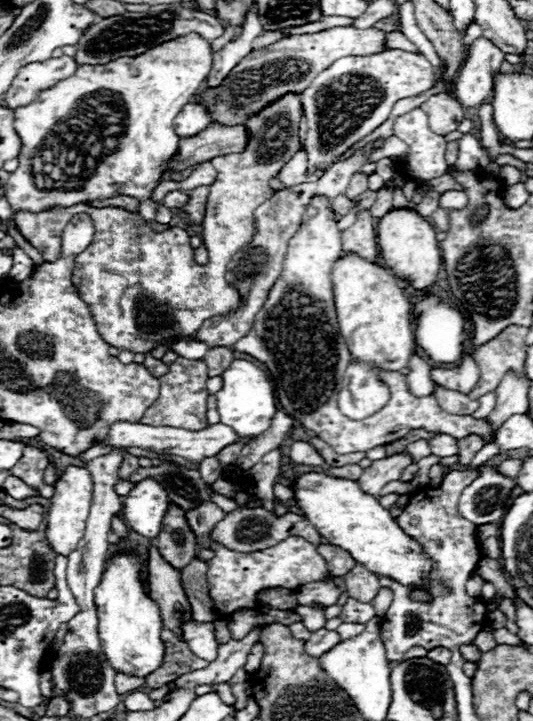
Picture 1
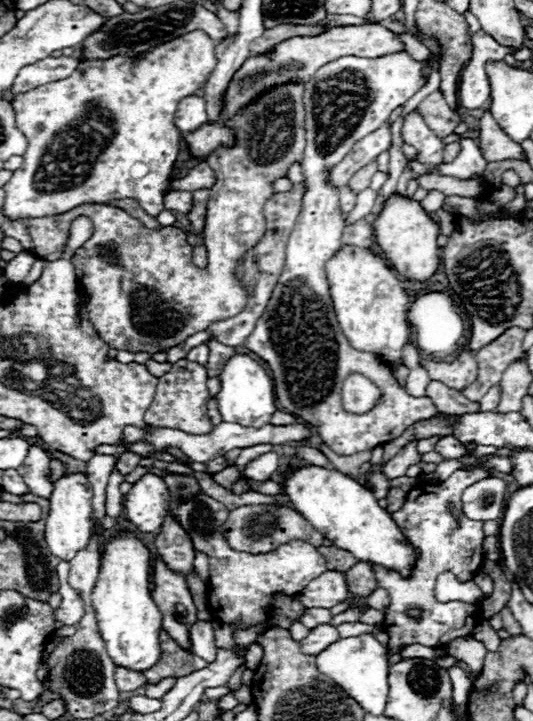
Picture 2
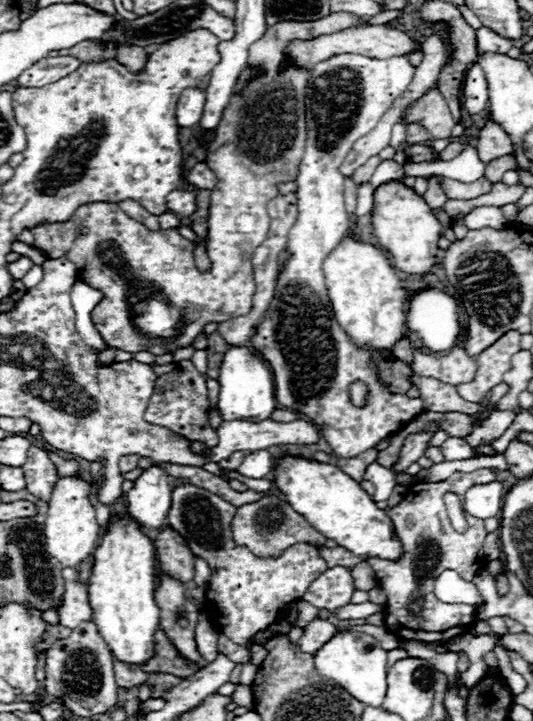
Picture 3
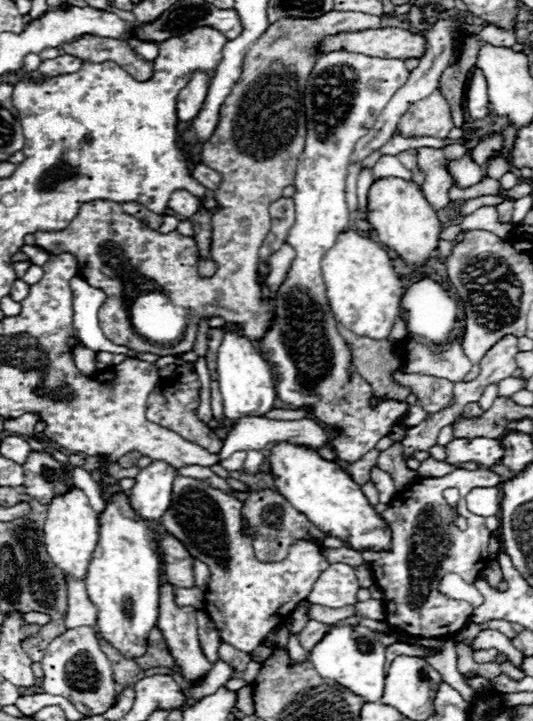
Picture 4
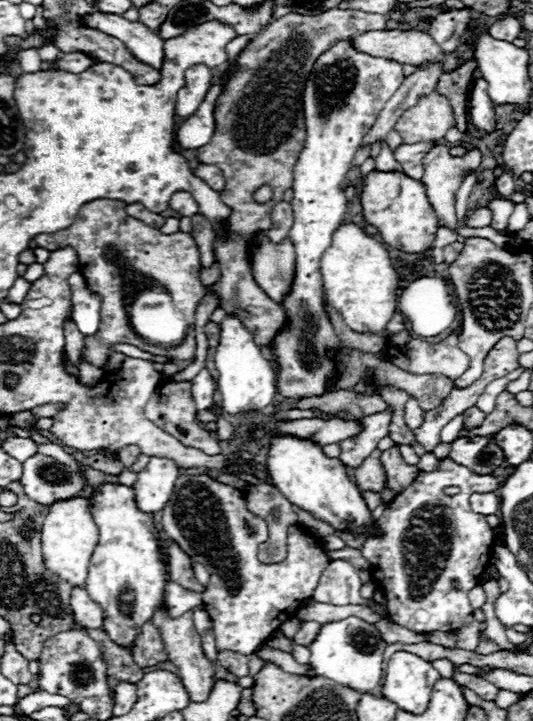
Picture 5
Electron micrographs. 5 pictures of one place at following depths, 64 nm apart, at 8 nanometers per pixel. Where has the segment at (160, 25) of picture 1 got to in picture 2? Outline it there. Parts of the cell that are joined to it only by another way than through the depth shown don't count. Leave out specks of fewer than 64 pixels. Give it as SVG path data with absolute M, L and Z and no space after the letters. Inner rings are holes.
M172 2L154 10L144 10L138 14L120 14L114 16L110 20L106 20L104 28L100 28L100 32L88 36L88 40L84 40L82 44L82 56L80 60L108 60L112 56L118 54L138 54L138 52L146 52L152 50L164 42L170 42L182 34L194 32L194 30L204 30L208 32L208 36L212 36L212 40L220 42L224 38L228 38L228 30L224 26L224 22L210 10L206 10L204 6L196 4L196 2Z

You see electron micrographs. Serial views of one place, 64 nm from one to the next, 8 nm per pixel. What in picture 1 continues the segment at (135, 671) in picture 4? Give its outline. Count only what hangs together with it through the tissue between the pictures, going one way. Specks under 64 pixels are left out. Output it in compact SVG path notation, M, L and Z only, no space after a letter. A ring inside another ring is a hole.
M116 674L116 690L120 694L130 694L130 692L138 690L140 686L144 686L144 678L128 676L128 674Z

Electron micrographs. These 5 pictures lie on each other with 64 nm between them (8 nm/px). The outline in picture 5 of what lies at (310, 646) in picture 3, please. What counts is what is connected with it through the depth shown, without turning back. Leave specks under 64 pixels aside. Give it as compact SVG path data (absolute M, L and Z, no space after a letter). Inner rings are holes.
M304 622L302 626L300 626L300 630L294 634L294 642L296 644L302 644L302 646L308 646L314 638L316 638L316 630L320 628L320 624L318 622Z

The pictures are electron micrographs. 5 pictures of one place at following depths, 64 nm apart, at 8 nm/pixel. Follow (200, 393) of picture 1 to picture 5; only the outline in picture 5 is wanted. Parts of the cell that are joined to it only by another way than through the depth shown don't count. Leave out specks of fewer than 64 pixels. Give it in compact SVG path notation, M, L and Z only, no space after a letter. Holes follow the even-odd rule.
M174 382L174 384L158 386L156 392L152 394L152 400L148 402L146 416L148 416L148 420L152 420L160 428L164 428L164 432L178 438L184 446L192 446L192 448L202 450L208 456L216 456L216 454L220 454L220 444L216 438L212 438L212 434L208 430L200 428L200 424L196 422L196 404L192 400L190 388L192 388L192 382Z

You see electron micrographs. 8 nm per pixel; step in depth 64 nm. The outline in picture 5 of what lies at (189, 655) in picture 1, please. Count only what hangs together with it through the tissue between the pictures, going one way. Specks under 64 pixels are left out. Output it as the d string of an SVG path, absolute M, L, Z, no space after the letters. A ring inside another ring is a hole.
M146 622L142 626L142 632L136 636L134 640L134 656L138 656L138 662L142 668L146 666L154 666L158 662L164 662L168 660L168 654L166 650L158 650L158 646L162 648L162 640L160 640L160 634L158 634L158 628L152 624L152 622Z

